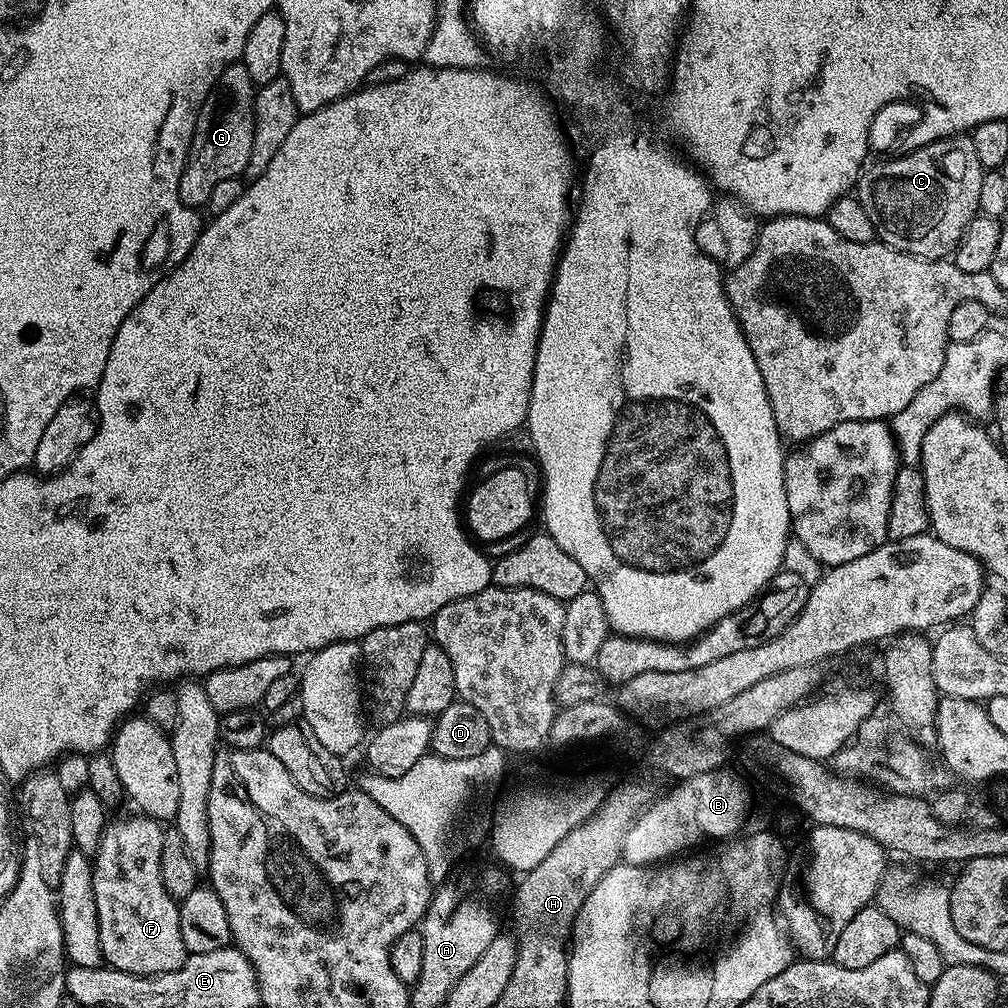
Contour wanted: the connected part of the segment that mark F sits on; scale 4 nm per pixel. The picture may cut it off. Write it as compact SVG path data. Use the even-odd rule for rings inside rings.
M131 814L117 824L109 823L98 846L92 866L94 902L98 902L98 938L102 942L104 964L135 976L157 976L178 970L189 957L182 942L180 906L162 882L160 859L165 829L161 821L143 814Z

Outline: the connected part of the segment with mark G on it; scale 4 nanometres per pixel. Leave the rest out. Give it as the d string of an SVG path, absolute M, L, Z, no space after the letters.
M237 62L220 75L212 88L212 95L204 101L196 130L191 135L192 149L188 152L180 179L180 201L189 208L203 209L216 183L225 178L244 176L250 162L250 149L254 147L257 87L244 63Z

